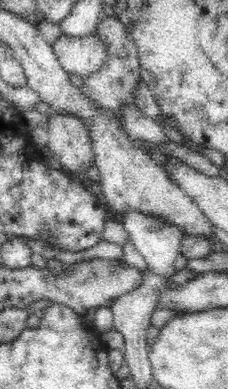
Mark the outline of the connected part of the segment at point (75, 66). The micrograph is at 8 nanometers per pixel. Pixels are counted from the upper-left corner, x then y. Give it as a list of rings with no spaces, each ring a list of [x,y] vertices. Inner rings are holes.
[[[62,33],[51,47],[62,68],[68,73],[78,74],[82,79],[97,71],[107,59],[107,48],[95,35],[68,37]]]

